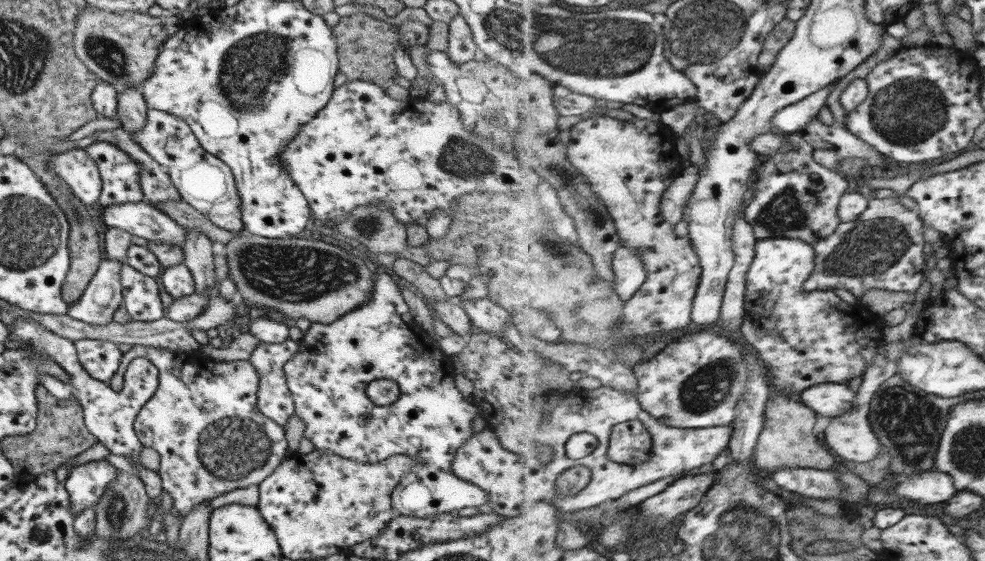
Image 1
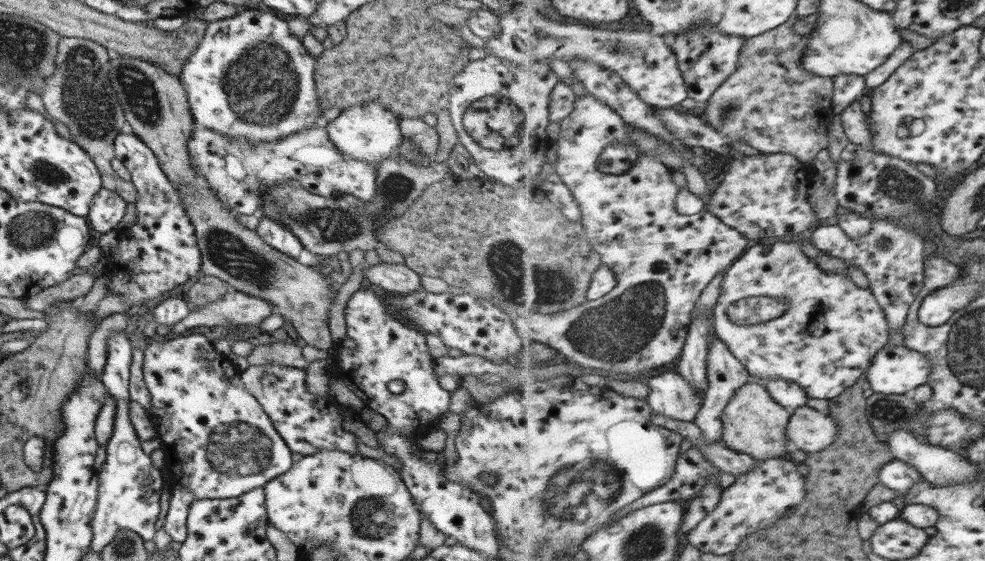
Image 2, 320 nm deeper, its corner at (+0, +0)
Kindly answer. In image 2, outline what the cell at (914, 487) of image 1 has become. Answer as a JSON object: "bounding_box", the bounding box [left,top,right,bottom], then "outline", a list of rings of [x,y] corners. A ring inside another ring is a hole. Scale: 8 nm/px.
{"bounding_box":[878,459,925,494],"outline":[[[893,459],[878,470],[880,482],[896,491],[896,494],[907,494],[916,484],[925,481],[924,476],[910,464],[899,459]]]}

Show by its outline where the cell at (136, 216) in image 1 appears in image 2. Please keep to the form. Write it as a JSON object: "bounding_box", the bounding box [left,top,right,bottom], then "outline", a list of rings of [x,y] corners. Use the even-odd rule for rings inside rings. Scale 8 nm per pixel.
{"bounding_box":[85,187,126,234],"outline":[[[101,187],[89,203],[85,217],[93,230],[105,234],[116,230],[116,224],[125,212],[126,202],[114,192]]]}

